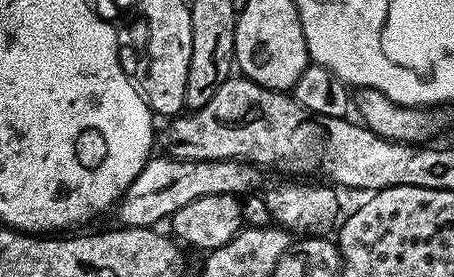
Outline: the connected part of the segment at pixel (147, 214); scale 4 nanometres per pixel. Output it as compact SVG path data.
M165 154L151 157L134 183L120 197L115 207L117 223L120 226L155 227L158 221L169 219L171 214L201 196L235 194L246 196L259 191L265 183L265 174L252 163L236 159L226 161L182 161Z

